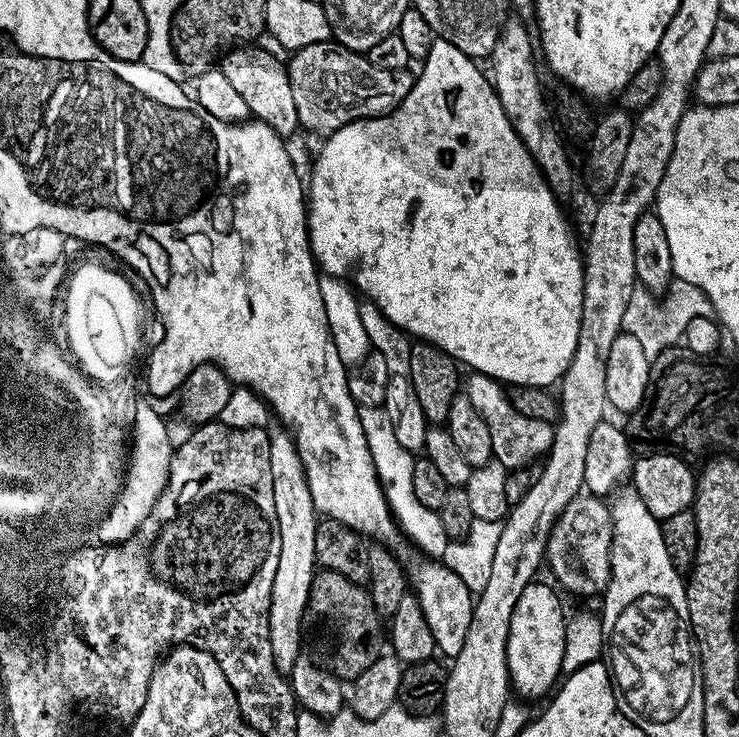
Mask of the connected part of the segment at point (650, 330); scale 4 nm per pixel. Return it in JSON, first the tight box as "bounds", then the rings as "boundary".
{"bounds":[623,279,715,362],"boundary":[[[673,279],[667,290],[659,297],[660,304],[656,304],[657,297],[647,288],[636,287],[630,294],[630,303],[626,306],[623,331],[629,332],[642,346],[649,362],[658,358],[662,350],[679,345],[684,340],[686,326],[698,317],[715,317],[713,304],[696,284]]]}

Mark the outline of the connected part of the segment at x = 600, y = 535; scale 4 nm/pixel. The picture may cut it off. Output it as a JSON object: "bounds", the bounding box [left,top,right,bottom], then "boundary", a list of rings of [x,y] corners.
{"bounds":[546,494,612,597],"boundary":[[[581,494],[573,498],[557,518],[548,536],[546,568],[552,571],[551,579],[561,589],[576,596],[599,597],[608,587],[610,554],[612,553],[612,515],[601,497]]]}

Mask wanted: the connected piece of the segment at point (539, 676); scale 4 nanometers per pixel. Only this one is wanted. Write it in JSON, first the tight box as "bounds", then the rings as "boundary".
{"bounds":[508,583,568,697],"boundary":[[[540,583],[528,584],[526,590],[522,590],[522,598],[518,598],[518,606],[514,606],[508,635],[508,678],[511,687],[524,696],[547,697],[562,676],[568,628],[556,597],[557,589],[551,583]]]}

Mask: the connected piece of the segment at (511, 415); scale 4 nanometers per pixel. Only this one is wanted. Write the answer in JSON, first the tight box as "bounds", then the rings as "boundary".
{"bounds":[462,372,553,470],"boundary":[[[472,372],[469,377],[469,380],[467,377],[463,381],[462,392],[470,398],[474,410],[482,414],[482,422],[486,422],[486,427],[490,430],[490,446],[494,459],[507,470],[511,470],[531,465],[535,461],[532,460],[535,456],[547,457],[552,445],[553,425],[538,422],[538,418],[526,418],[526,414],[517,412],[509,393],[505,391],[500,381],[491,380],[481,372]]]}

